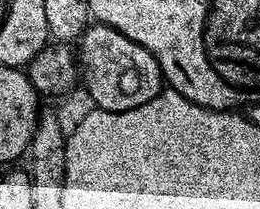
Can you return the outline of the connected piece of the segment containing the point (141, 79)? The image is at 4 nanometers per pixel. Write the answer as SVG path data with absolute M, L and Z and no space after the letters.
M101 24L87 26L76 53L80 63L81 81L84 86L86 82L86 90L97 109L110 110L115 114L140 108L140 104L148 104L148 100L161 94L164 89L162 70L154 55L140 44L128 40L128 36L116 32L116 28Z

